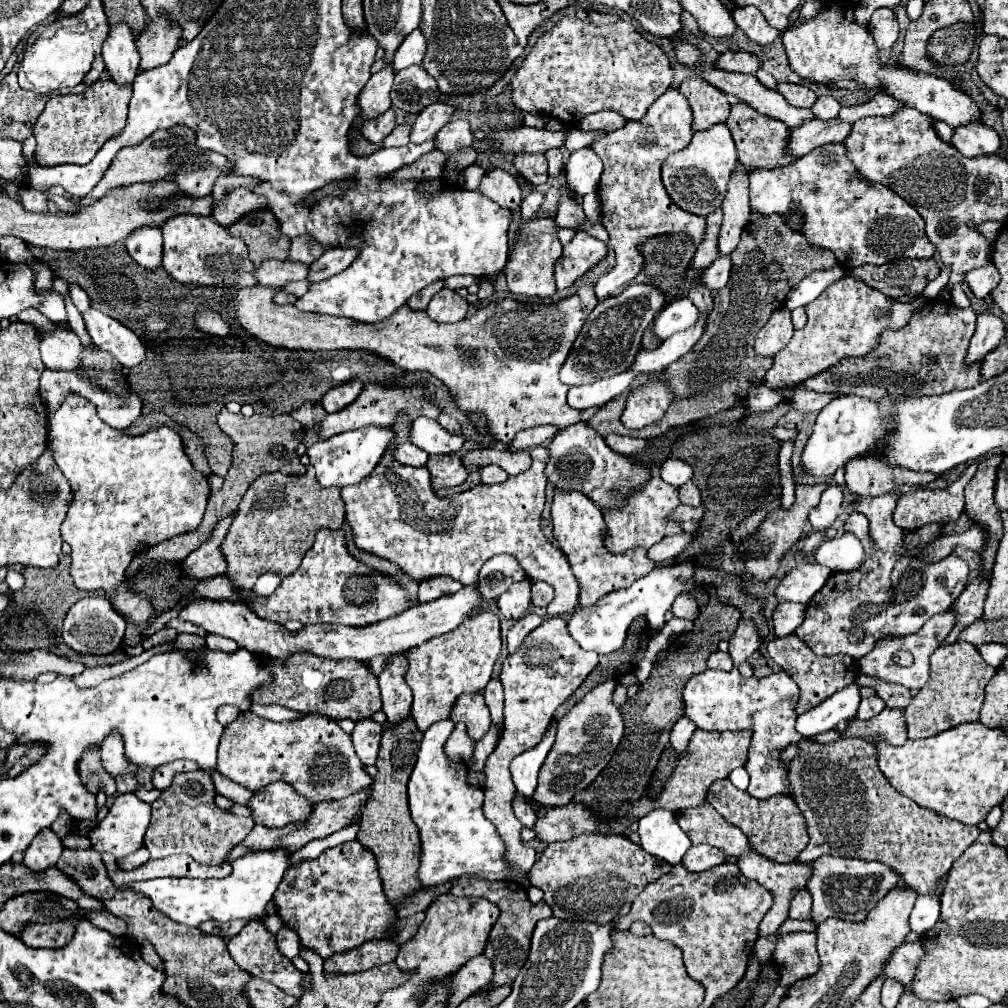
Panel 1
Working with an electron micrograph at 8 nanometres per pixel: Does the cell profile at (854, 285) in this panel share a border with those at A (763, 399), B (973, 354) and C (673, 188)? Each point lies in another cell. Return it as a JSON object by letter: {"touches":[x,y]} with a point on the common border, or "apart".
{"A":{"touches":[769,387]},"B":"apart","C":"apart"}

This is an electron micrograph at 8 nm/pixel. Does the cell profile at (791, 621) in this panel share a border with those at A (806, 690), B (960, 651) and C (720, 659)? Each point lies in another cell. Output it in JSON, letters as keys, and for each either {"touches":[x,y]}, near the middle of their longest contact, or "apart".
{"A":{"touches":[785,635]},"B":"apart","C":"apart"}

